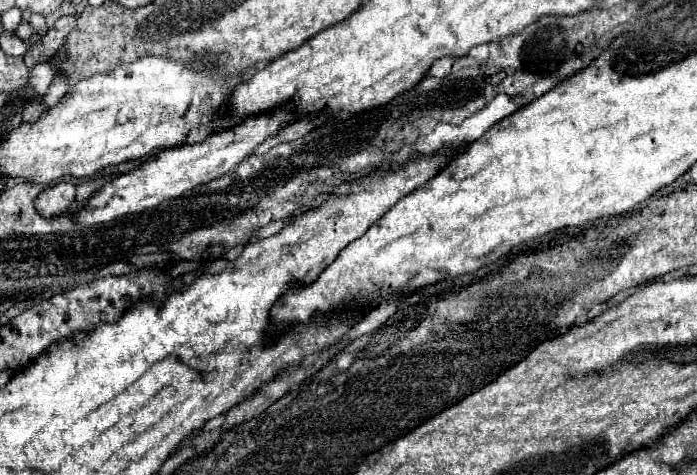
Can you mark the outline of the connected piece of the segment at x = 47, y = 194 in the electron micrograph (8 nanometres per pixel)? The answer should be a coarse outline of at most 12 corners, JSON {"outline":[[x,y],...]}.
{"outline":[[59,183],[39,193],[35,209],[51,219],[67,213],[75,185]]}

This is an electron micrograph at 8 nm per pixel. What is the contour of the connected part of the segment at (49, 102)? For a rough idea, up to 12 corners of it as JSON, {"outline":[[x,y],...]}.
{"outline":[[56,73],[46,93],[46,109],[67,93],[66,78]]}

